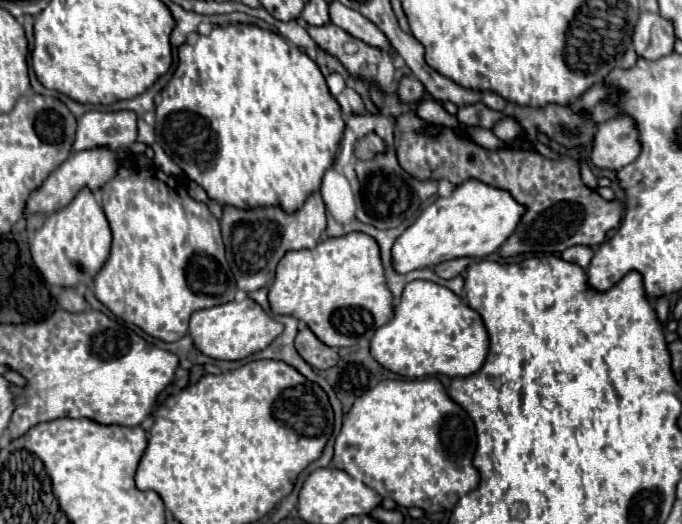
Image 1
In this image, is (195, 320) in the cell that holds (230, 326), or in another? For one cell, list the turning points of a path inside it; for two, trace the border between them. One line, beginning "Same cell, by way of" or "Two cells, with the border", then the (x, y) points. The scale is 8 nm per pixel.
Same cell, by way of (209, 330), (205, 318)

